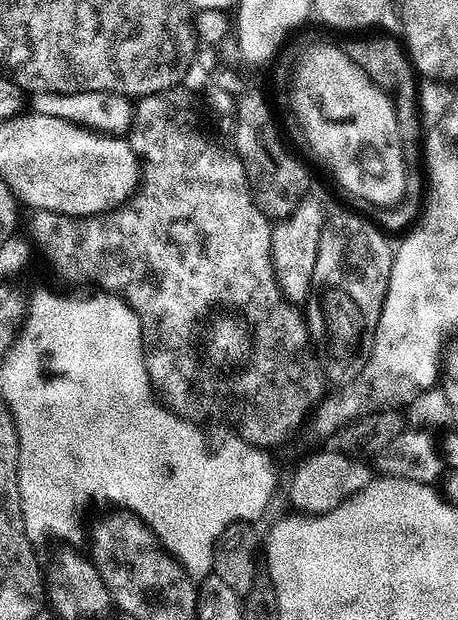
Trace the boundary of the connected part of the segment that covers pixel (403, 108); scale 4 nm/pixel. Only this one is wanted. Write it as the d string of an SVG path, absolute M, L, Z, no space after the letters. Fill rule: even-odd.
M372 35L369 39L364 37L352 37L346 43L348 56L357 63L365 73L375 81L383 91L388 94L388 99L394 105L398 125L400 126L400 136L404 142L404 165L407 168L408 180L404 195L395 205L381 210L378 223L385 232L403 232L411 228L419 219L422 210L422 196L426 191L426 175L422 167L422 127L420 131L420 95L416 92L417 72L414 70L412 61L405 50L401 55L396 55L396 47L401 43L397 36L392 35Z

